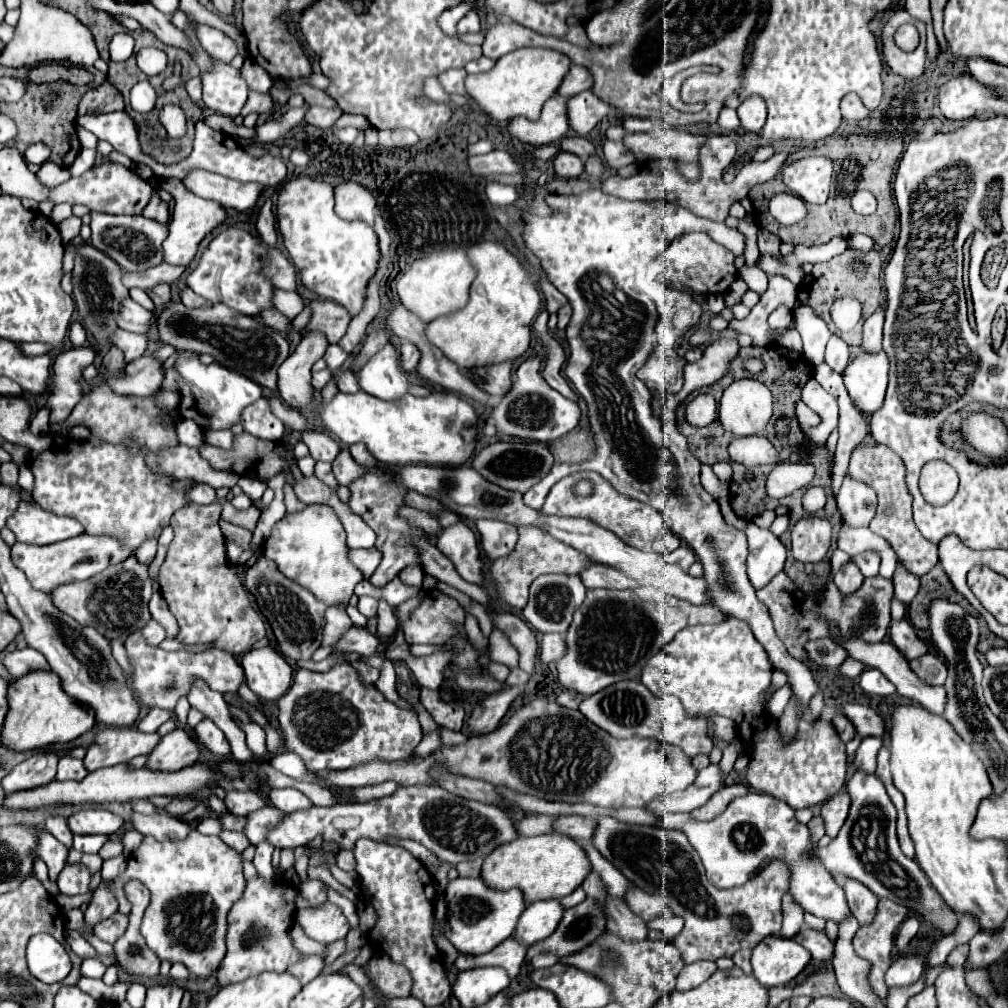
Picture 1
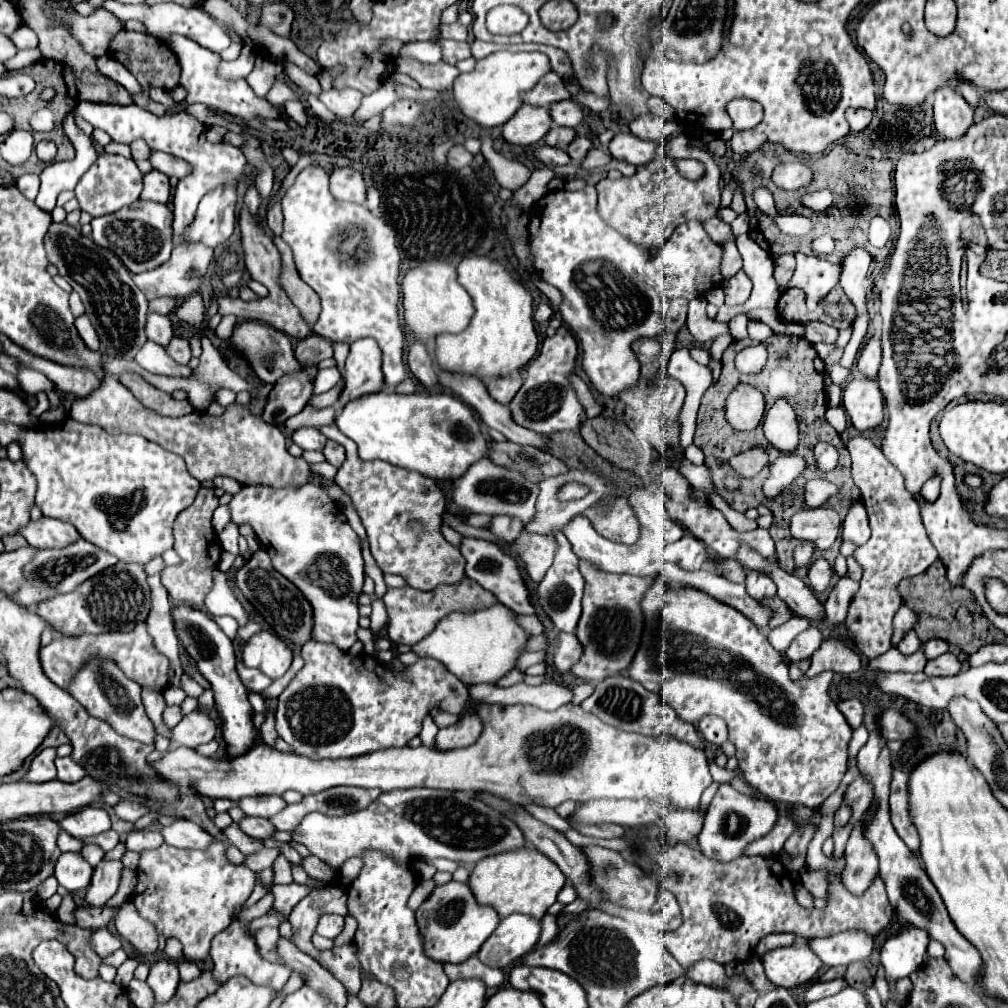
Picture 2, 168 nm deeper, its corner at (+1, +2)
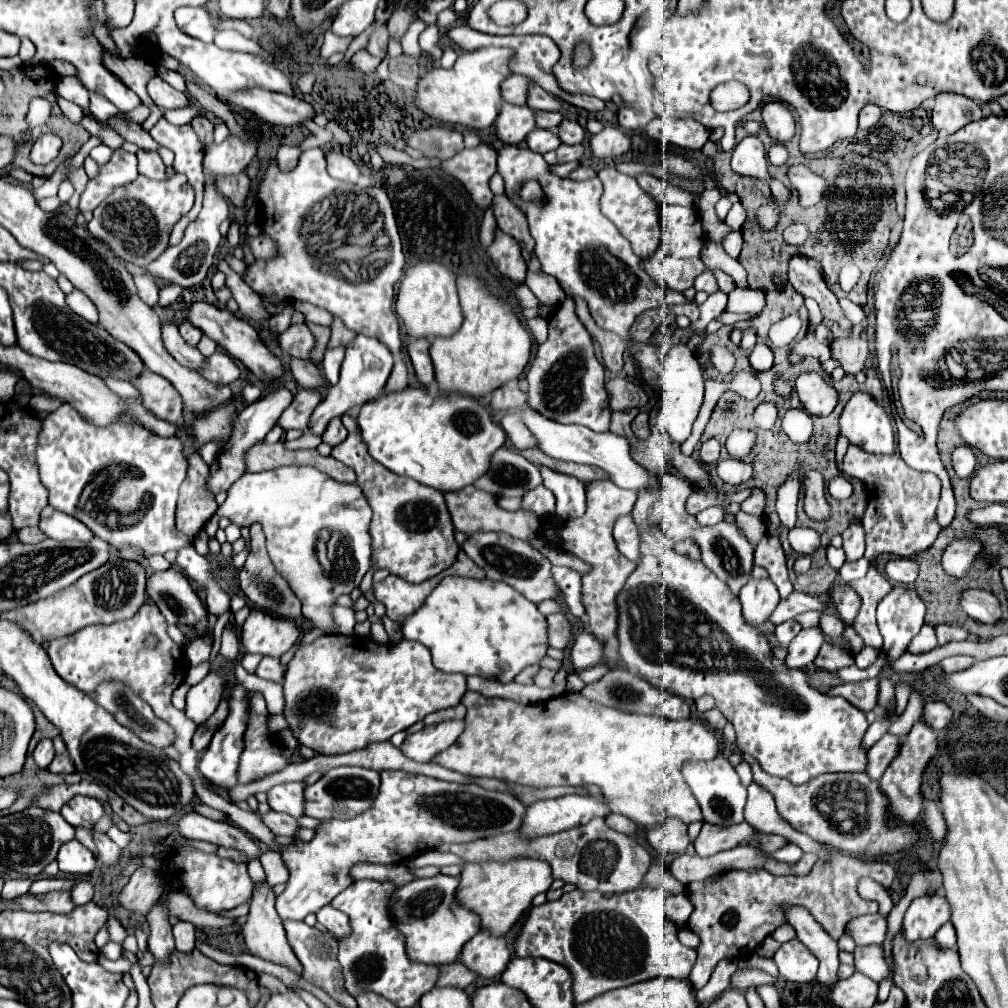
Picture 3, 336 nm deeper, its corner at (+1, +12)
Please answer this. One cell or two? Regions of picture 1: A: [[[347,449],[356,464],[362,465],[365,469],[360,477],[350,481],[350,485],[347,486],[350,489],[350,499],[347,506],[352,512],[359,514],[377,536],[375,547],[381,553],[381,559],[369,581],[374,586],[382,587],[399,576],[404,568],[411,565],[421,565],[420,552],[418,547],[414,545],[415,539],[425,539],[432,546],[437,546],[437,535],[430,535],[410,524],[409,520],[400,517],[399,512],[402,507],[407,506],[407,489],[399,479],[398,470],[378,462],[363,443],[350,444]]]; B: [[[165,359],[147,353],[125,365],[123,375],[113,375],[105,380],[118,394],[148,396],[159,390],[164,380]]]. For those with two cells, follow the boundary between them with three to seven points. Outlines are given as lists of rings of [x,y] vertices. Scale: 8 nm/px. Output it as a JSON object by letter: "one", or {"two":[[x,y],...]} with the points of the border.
{"A":"one","B":"one"}

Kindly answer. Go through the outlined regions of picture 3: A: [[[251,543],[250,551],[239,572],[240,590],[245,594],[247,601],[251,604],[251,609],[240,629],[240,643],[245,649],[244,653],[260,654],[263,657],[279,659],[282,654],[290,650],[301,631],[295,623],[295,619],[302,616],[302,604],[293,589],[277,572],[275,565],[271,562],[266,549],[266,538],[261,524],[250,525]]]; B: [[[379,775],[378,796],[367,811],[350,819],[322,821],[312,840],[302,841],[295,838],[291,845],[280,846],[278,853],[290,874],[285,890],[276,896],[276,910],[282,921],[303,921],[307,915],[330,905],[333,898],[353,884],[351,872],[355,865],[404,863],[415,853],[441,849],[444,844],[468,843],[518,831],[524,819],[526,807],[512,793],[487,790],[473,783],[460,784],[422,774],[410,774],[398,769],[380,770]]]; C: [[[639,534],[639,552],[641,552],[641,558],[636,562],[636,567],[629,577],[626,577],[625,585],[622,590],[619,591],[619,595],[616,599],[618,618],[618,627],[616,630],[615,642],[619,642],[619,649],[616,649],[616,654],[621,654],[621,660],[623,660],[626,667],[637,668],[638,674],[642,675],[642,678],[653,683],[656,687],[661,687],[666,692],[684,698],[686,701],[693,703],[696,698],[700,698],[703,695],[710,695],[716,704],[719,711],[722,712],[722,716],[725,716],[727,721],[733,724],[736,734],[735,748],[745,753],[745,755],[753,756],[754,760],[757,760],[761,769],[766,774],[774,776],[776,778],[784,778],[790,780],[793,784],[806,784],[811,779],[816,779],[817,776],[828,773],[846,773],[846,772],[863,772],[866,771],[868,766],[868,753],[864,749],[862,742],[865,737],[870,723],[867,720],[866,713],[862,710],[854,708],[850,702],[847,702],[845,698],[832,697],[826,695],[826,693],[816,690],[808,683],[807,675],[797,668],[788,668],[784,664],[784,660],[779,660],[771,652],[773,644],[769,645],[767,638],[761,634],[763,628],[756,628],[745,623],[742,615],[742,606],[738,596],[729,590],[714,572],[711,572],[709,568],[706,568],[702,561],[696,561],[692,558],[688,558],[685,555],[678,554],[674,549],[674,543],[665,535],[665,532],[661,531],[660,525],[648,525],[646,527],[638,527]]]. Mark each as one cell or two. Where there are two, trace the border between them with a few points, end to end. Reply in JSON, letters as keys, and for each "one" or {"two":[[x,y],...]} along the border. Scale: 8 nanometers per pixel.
{"A":{"two":[[251,606],[260,607],[275,616],[292,618],[294,620]]},"B":"one","C":"one"}

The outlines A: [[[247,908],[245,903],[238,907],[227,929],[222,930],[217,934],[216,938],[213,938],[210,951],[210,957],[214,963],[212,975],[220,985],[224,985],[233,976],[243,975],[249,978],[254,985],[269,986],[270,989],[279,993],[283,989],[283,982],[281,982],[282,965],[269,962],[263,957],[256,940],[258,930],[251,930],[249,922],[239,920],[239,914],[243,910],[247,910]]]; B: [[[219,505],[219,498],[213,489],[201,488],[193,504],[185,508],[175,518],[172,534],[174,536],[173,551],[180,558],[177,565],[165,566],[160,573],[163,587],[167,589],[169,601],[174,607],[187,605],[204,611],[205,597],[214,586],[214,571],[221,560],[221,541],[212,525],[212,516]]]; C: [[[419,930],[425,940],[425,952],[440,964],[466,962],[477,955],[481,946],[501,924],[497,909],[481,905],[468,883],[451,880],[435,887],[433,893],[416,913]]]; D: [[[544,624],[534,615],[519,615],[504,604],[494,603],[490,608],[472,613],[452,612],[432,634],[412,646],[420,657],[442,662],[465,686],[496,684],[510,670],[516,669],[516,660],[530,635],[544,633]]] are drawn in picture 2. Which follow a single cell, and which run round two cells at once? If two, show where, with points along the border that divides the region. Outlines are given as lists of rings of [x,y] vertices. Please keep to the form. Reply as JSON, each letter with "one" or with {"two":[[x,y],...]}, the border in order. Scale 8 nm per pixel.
{"A":"one","B":"one","C":"one","D":{"two":[[514,613],[513,617],[516,622],[529,635]]}}

